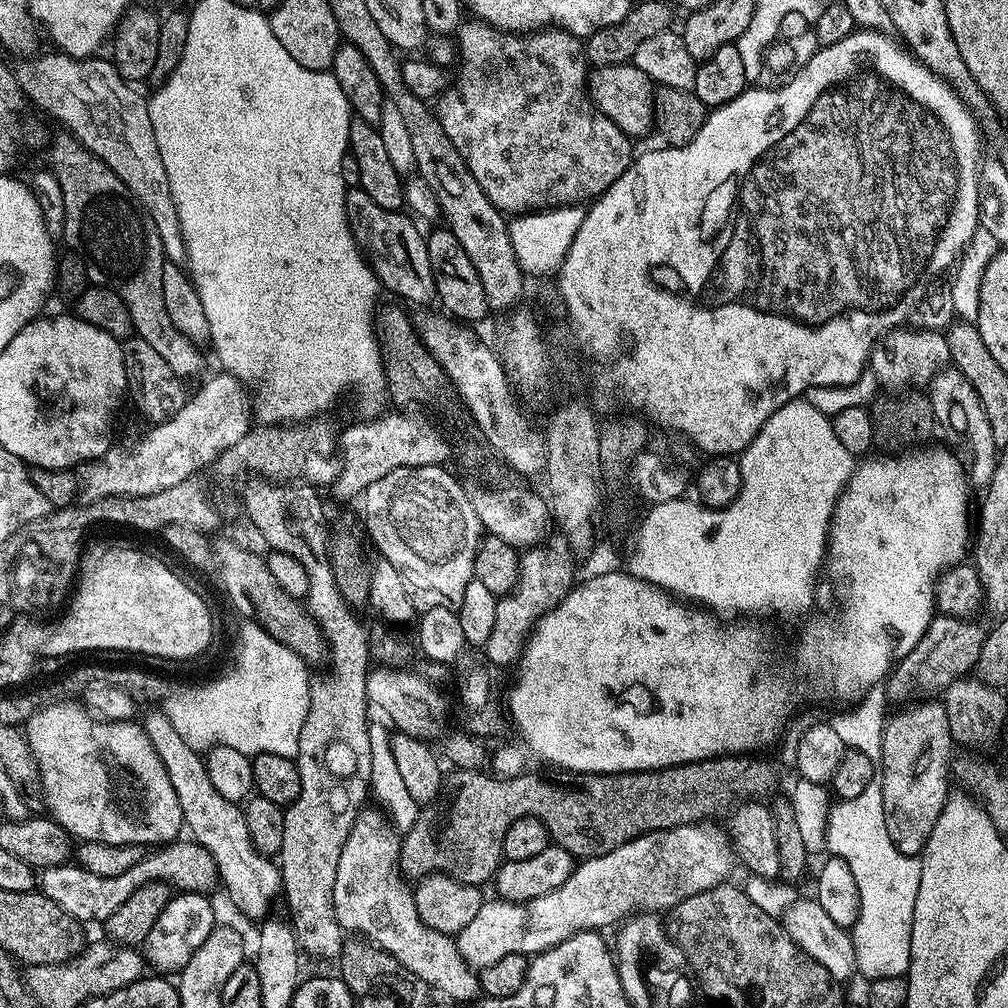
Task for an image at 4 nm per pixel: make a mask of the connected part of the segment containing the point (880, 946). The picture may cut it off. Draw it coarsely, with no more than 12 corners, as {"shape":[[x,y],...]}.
{"shape":[[882,786],[828,810],[827,851],[858,886],[865,981],[910,966],[922,878],[886,830]]}

